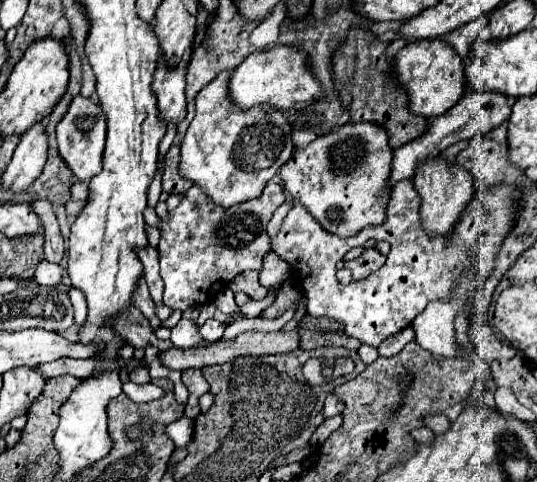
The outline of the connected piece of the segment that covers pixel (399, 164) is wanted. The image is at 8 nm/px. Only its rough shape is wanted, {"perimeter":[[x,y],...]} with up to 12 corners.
{"perimeter":[[465,94],[395,150],[391,186],[417,162],[507,122],[503,94]]}

